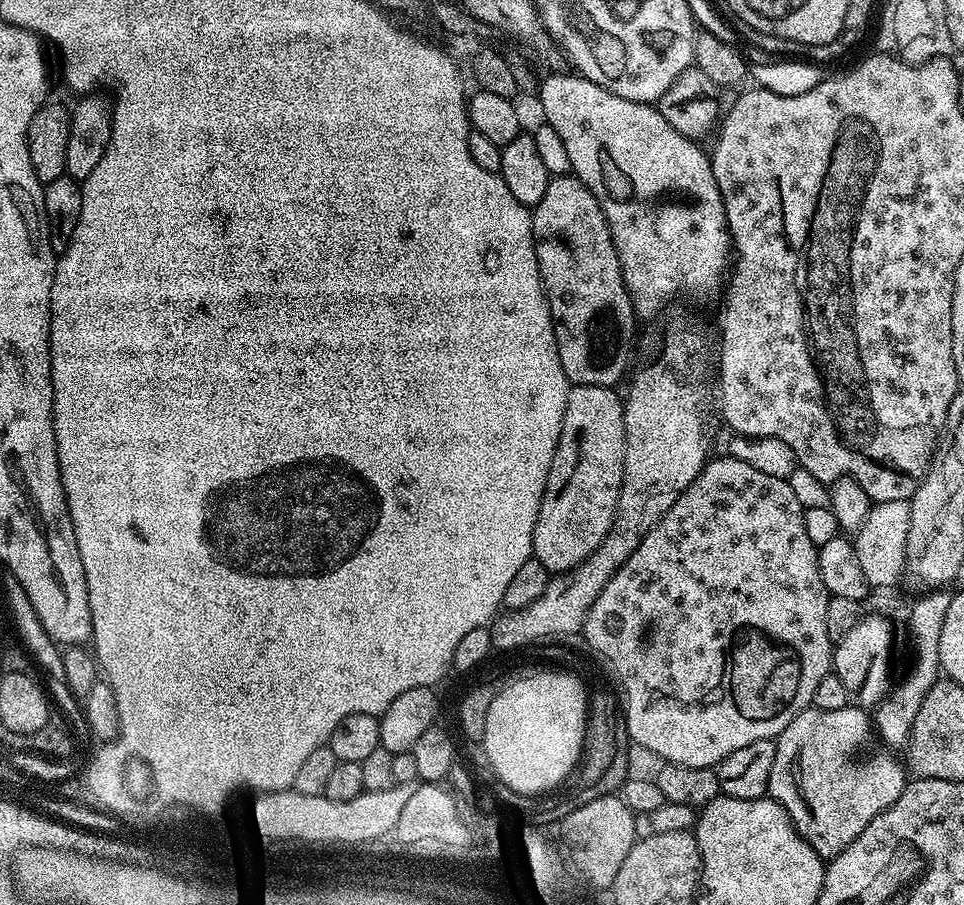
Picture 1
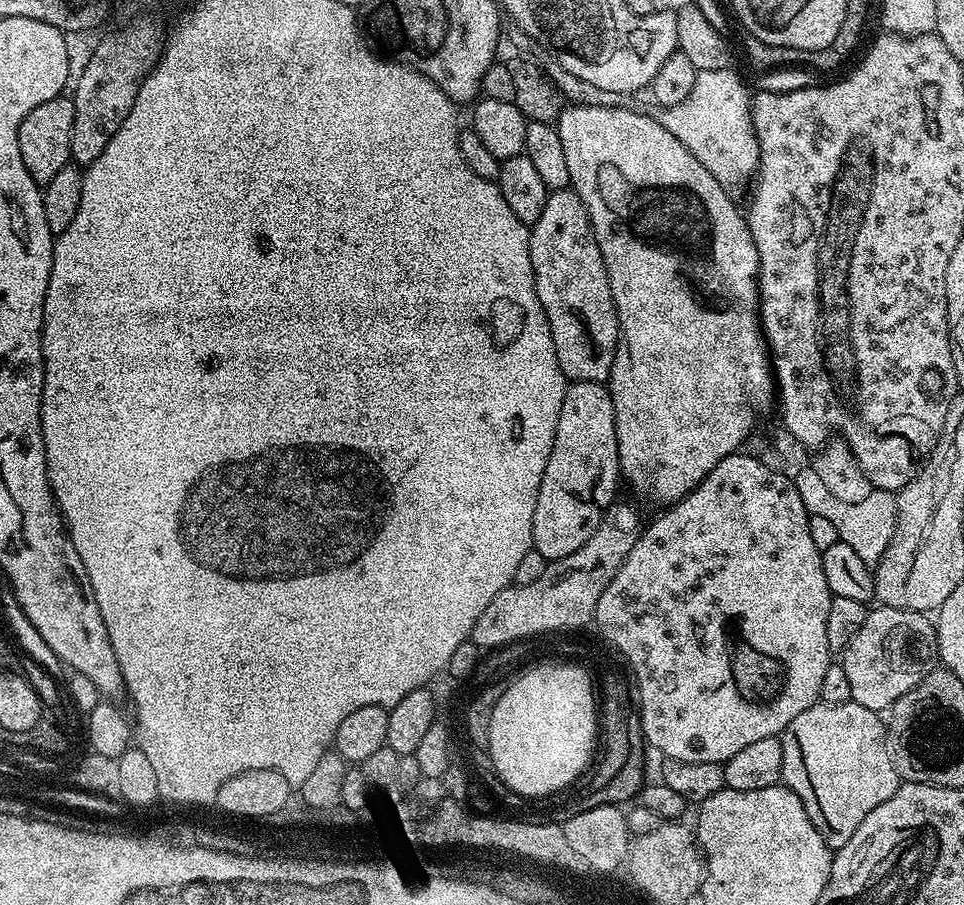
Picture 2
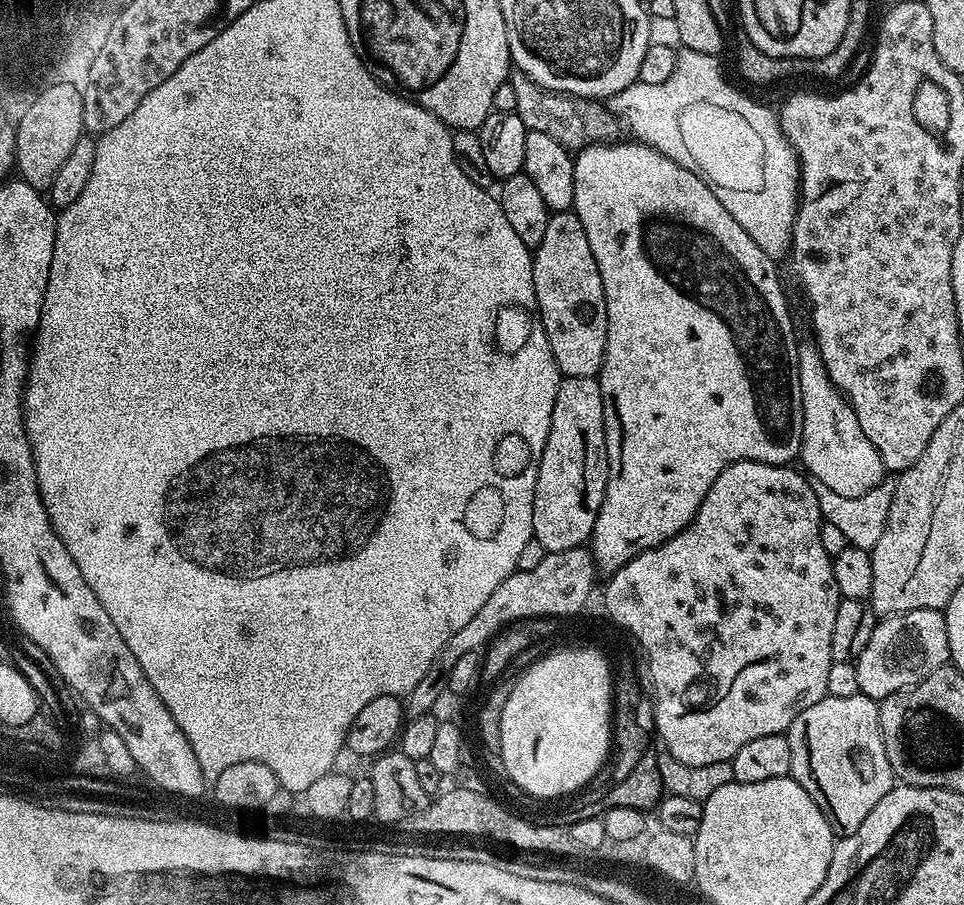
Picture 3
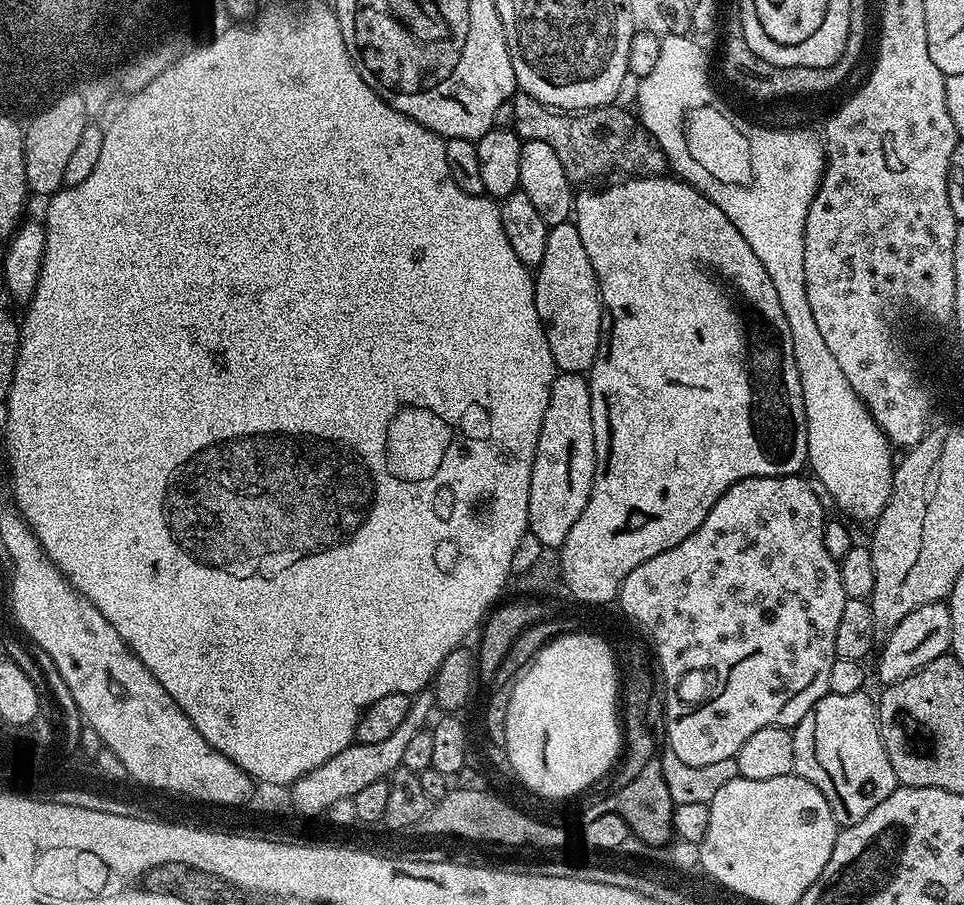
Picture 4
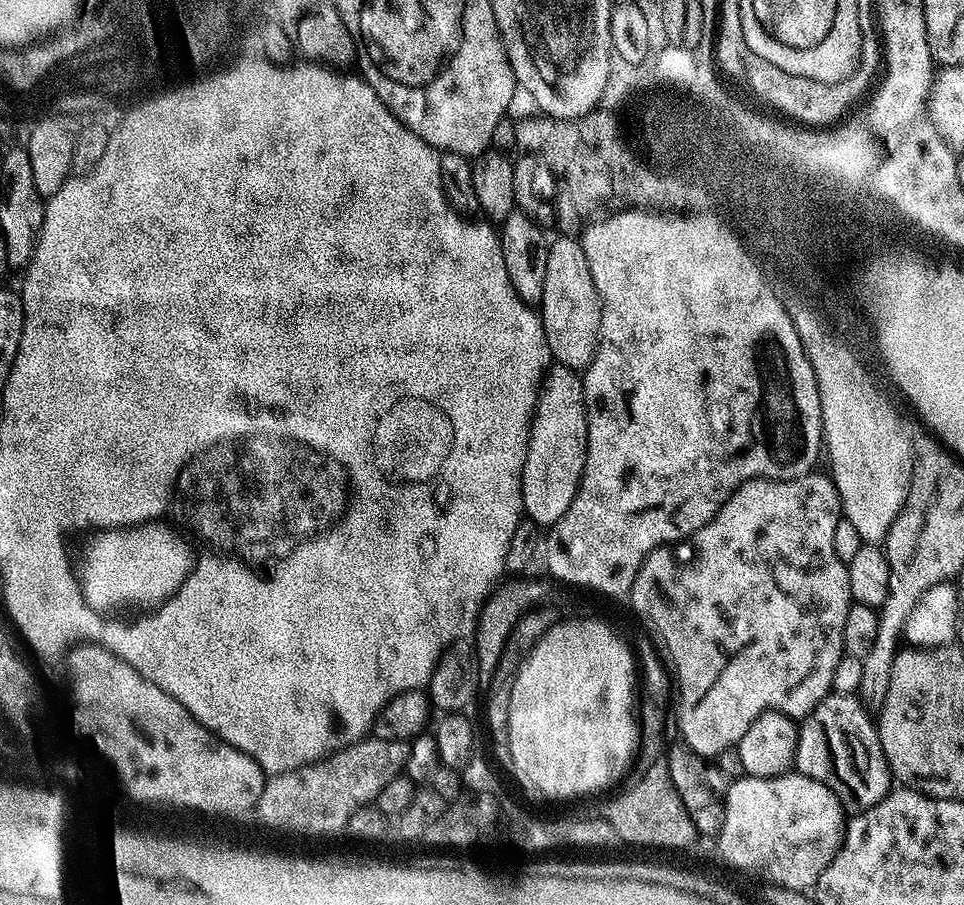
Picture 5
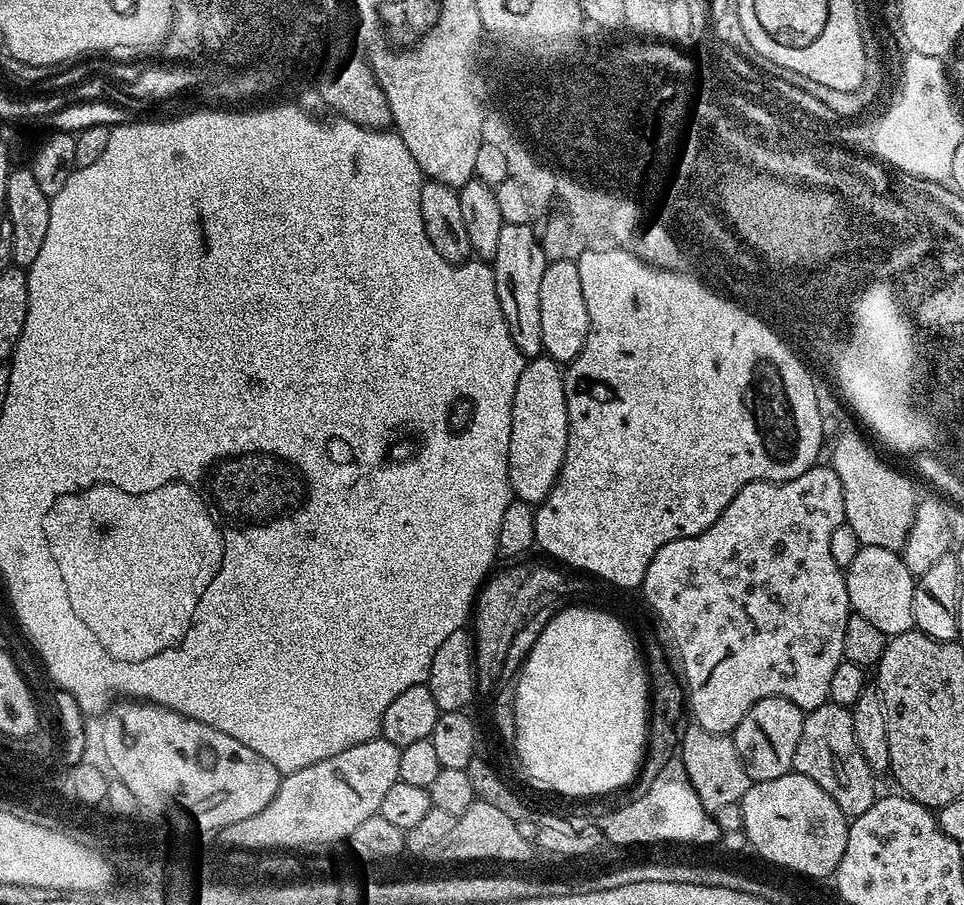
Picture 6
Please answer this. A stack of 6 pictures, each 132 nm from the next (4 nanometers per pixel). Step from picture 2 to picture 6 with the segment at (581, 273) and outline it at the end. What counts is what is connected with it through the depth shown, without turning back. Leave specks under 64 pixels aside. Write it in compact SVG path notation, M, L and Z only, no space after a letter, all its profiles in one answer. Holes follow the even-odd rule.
M554 260L546 266L542 274L542 286L538 290L538 311L542 314L543 355L555 360L561 366L571 364L572 359L582 350L586 334L590 330L590 314L586 314L586 298L582 298L582 282L578 278L575 260Z

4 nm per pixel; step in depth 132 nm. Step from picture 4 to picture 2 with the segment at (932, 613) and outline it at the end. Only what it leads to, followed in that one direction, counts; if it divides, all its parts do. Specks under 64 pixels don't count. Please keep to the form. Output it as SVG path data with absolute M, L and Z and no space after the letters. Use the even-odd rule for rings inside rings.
M876 606L869 611L866 622L862 622L862 630L854 634L853 640L846 651L842 653L842 663L846 670L846 679L850 682L852 703L866 706L866 710L883 713L891 709L892 703L902 694L914 690L922 678L926 678L938 666L940 647L936 637L936 626L931 615L910 610L898 610Z

